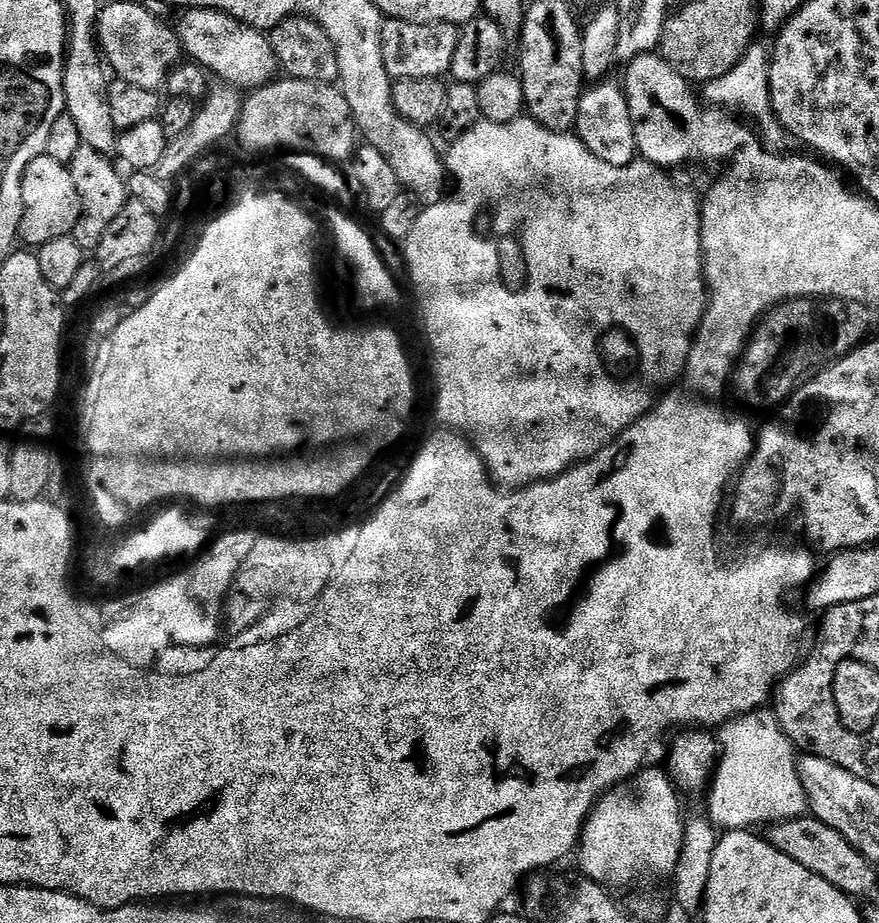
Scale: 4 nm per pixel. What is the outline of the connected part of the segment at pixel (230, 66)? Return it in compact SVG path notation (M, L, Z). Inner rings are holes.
M189 8L183 13L180 24L175 25L176 34L180 37L180 44L189 61L201 64L207 68L213 77L221 76L225 85L237 90L255 90L263 84L271 84L278 72L276 55L272 52L272 41L257 28L246 26L240 20L227 16L213 8Z

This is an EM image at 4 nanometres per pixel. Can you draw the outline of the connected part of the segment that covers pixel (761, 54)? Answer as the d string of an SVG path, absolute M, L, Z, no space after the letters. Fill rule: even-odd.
M760 42L753 43L747 54L738 62L738 66L734 66L734 70L730 70L730 74L722 74L722 78L714 78L708 84L703 85L702 96L704 92L705 97L703 96L703 99L709 105L723 106L744 118L753 116L768 131L767 147L773 153L780 154L791 149L788 147L794 144L794 137L778 123L776 115L772 112L772 95L768 89L770 86L769 63L769 49L767 47L763 48Z

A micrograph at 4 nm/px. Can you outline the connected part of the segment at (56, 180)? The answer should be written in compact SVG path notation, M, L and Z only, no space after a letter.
M47 154L34 158L34 162L26 166L26 174L22 178L19 239L28 243L25 245L39 246L48 240L69 235L79 215L80 199L76 196L76 180L72 177L71 167Z

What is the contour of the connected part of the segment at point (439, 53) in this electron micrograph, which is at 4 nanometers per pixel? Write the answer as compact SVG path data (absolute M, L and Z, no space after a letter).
M385 19L382 26L382 58L393 81L447 77L452 71L454 50L458 50L460 28L455 24L415 24Z

